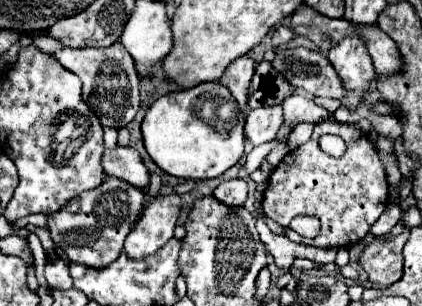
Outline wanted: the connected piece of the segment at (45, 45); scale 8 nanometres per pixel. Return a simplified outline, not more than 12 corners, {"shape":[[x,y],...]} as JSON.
{"shape":[[44,33],[32,39],[38,51],[52,53],[62,45],[56,45],[54,39],[44,37]]}

